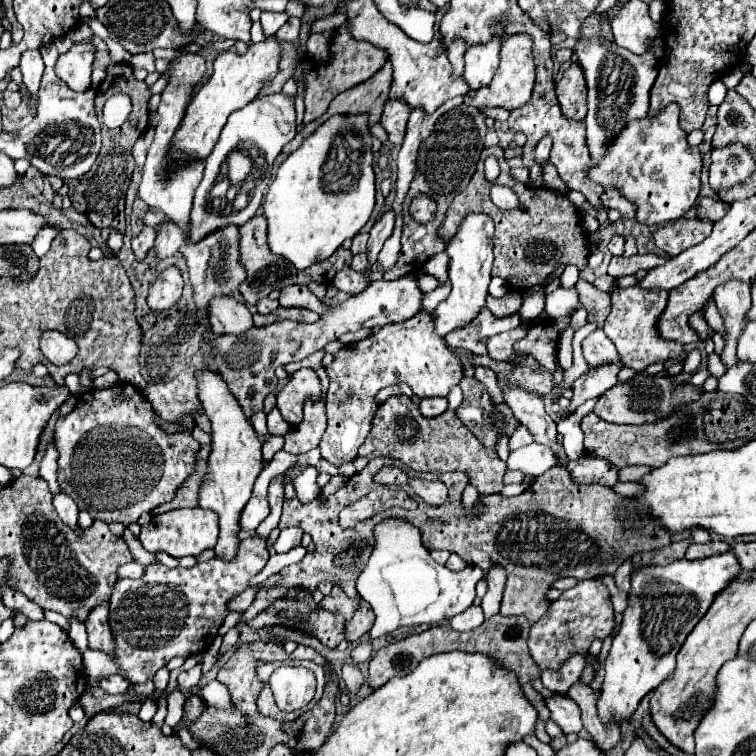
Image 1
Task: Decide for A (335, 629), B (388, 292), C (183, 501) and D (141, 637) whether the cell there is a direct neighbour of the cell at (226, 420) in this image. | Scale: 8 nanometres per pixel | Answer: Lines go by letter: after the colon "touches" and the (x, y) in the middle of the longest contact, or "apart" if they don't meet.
A: apart
B: touches (230, 389)
C: touches (204, 474)
D: touches (229, 558)

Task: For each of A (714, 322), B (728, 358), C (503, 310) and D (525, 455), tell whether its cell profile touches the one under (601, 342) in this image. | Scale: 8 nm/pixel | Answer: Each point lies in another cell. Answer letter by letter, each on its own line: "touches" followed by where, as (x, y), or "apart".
A: apart
B: apart
C: apart
D: apart

